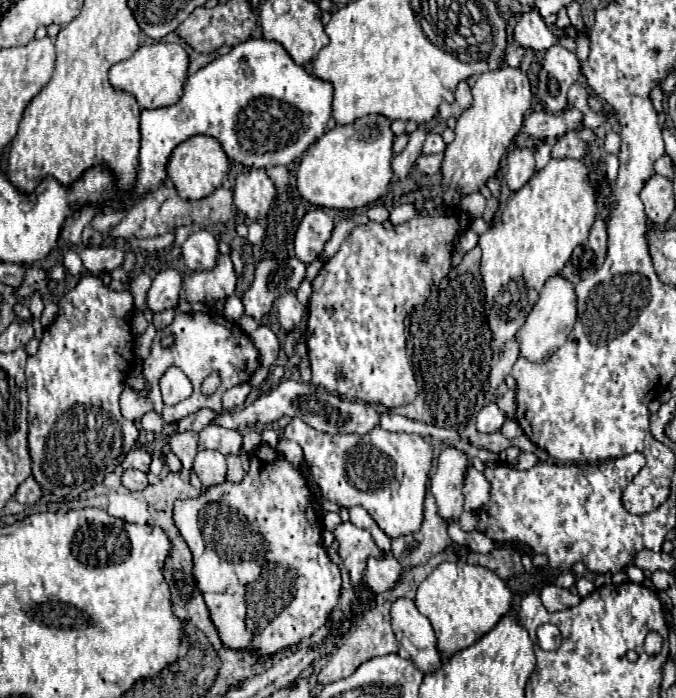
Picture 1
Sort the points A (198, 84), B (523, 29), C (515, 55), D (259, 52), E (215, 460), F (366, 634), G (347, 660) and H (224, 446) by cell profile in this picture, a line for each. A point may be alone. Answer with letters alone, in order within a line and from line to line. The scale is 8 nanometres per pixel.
A D
B
C
E
F G
H

